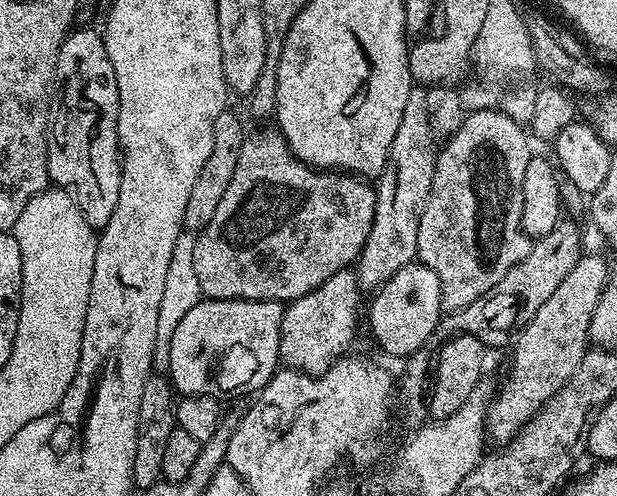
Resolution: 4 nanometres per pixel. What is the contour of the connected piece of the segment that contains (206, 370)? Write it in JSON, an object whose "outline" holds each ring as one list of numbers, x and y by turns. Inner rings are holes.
{"outline":[[202,299,175,327,167,376,176,392,218,399,256,394,279,368,279,335,285,314,280,301]]}

